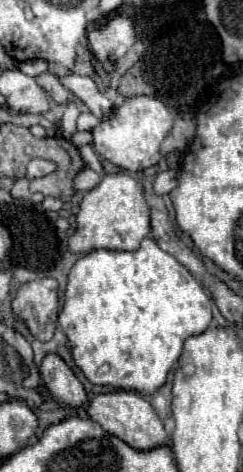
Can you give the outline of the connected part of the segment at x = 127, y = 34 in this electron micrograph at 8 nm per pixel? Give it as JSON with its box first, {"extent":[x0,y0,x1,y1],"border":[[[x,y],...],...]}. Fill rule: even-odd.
{"extent":[89,16,135,60],"border":[[[115,16],[105,26],[95,26],[89,32],[89,46],[97,60],[117,60],[135,44],[135,28],[129,18]]]}

